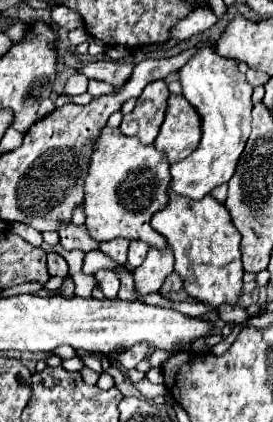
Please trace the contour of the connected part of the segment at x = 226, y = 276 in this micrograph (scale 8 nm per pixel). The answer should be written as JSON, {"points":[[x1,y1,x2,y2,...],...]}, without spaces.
{"points":[[170,191,170,203,166,209,154,213,152,227,162,233,174,249,174,271,182,277,184,291,192,299,210,305,212,311,218,311,224,303,236,307,244,285,240,235,222,203,218,203,212,195,206,195,200,201,190,201]]}

